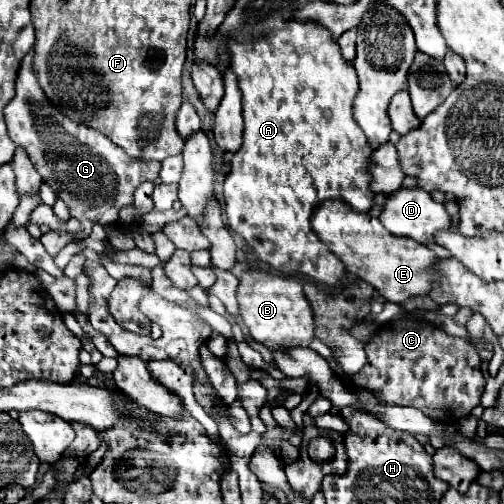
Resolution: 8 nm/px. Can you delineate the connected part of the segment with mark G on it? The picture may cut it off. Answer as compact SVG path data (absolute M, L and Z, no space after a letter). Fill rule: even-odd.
M29 52L21 64L17 76L17 96L5 108L5 122L11 140L27 152L43 182L67 204L73 218L81 222L81 240L91 234L93 224L119 224L119 212L133 204L133 192L143 182L159 178L161 162L135 160L127 156L119 146L111 144L107 136L95 132L89 126L75 124L45 98L33 72L33 52Z

